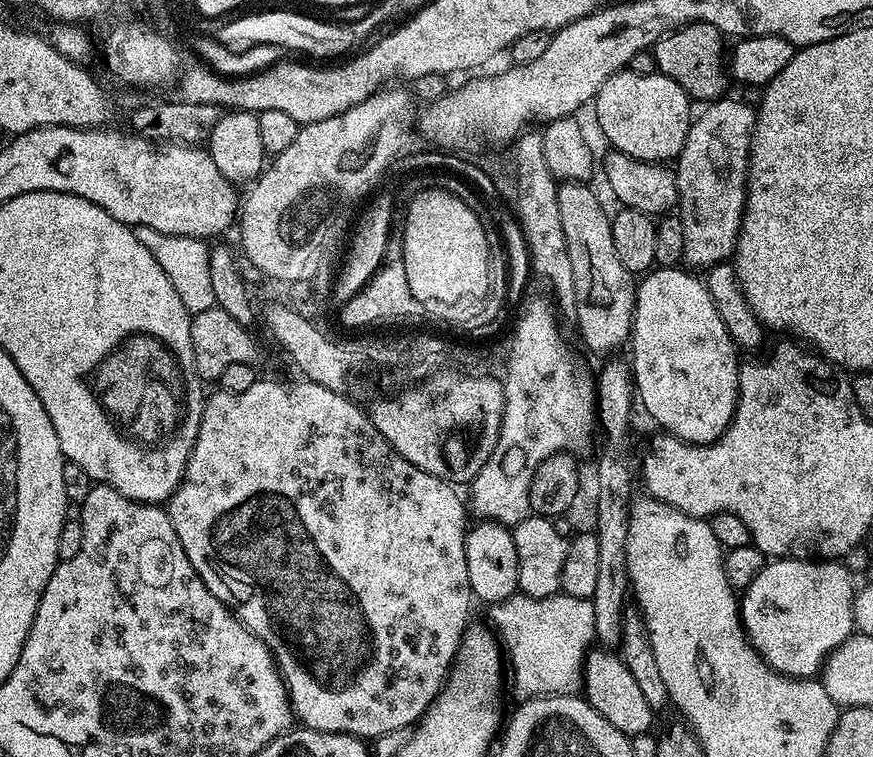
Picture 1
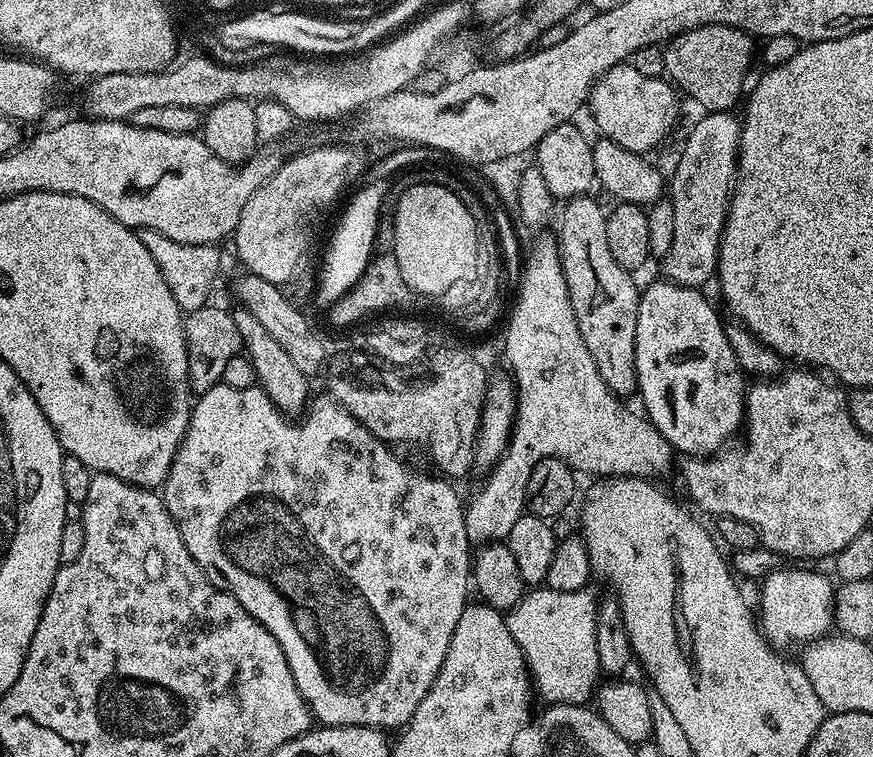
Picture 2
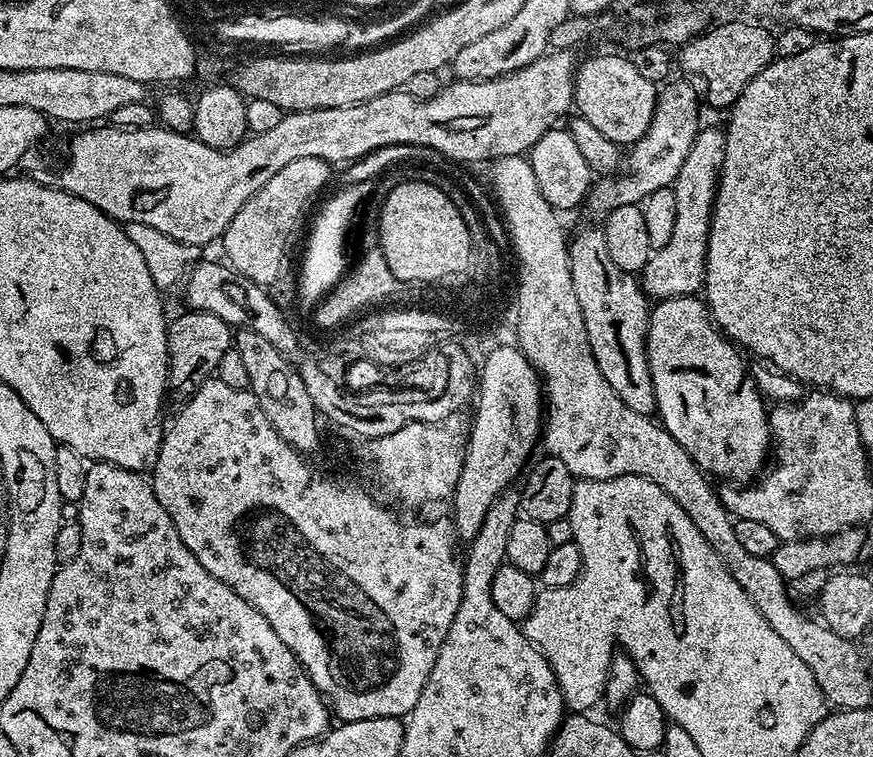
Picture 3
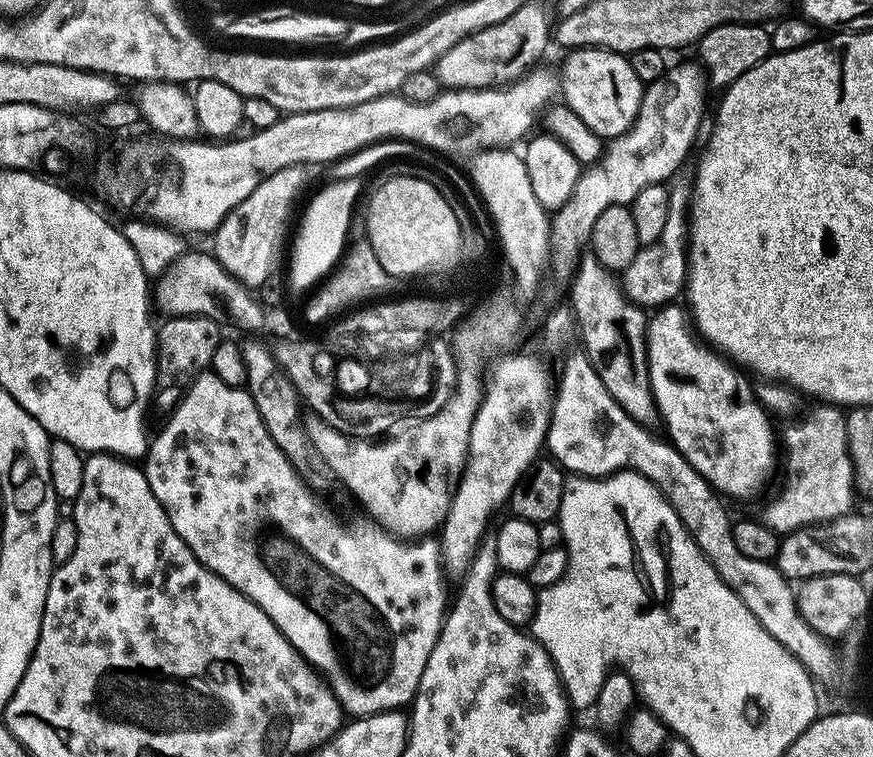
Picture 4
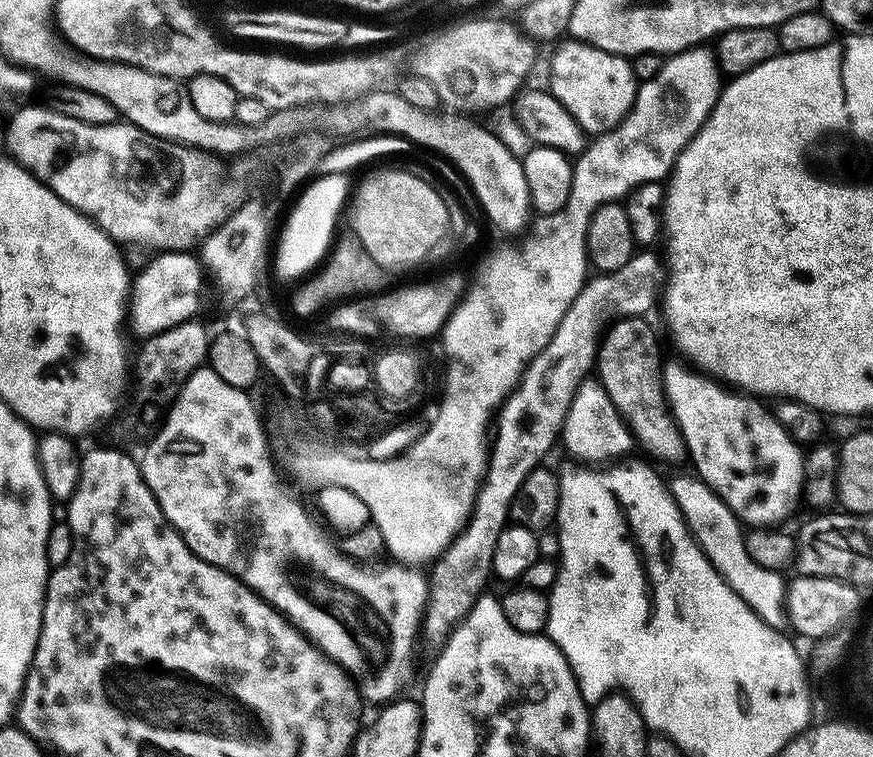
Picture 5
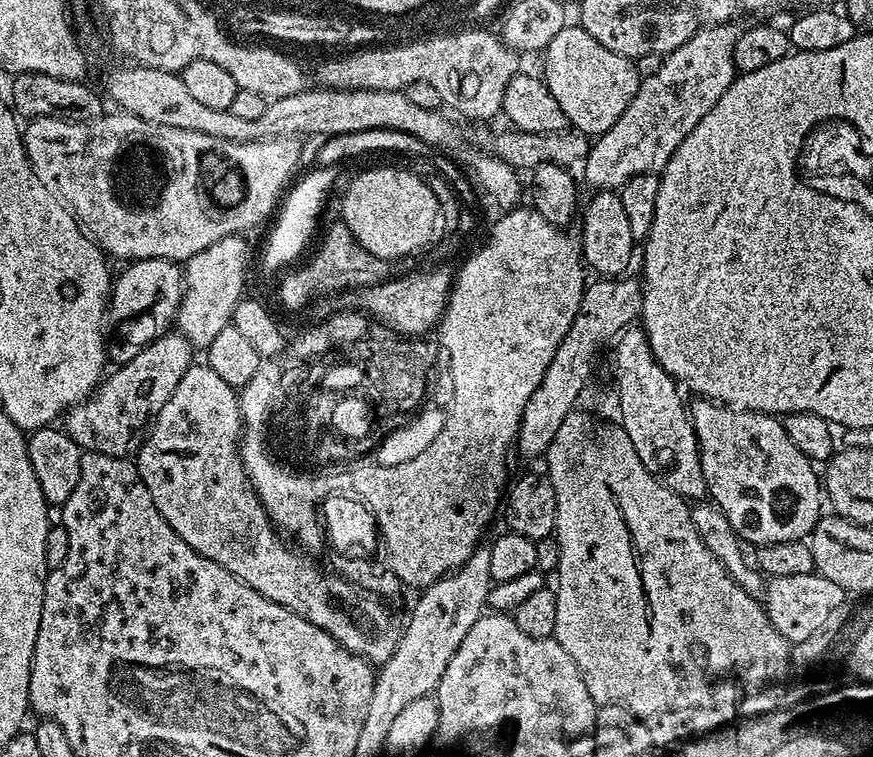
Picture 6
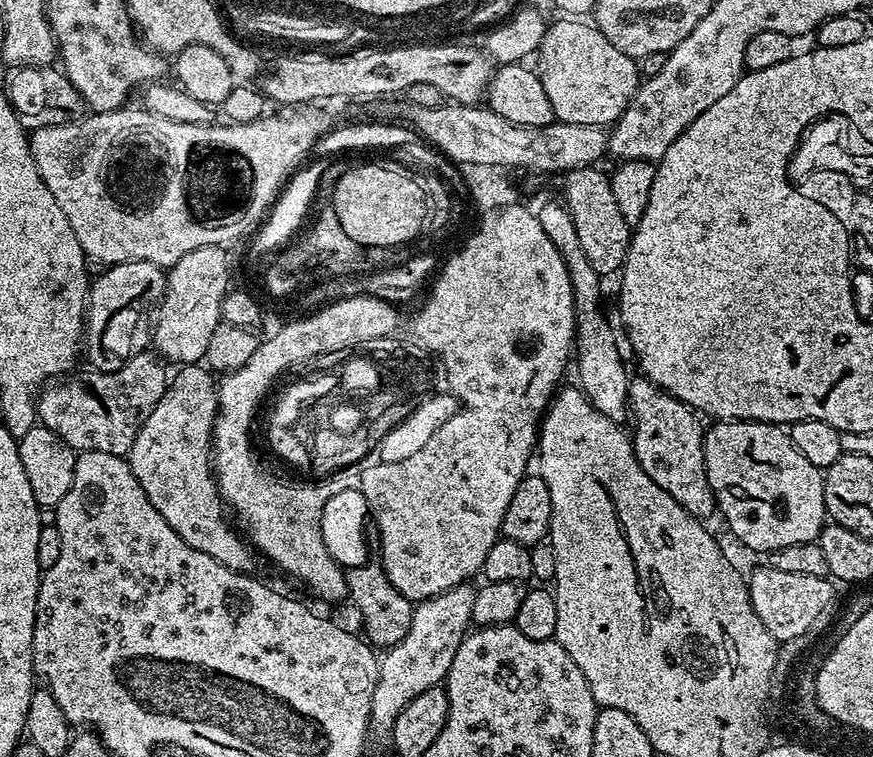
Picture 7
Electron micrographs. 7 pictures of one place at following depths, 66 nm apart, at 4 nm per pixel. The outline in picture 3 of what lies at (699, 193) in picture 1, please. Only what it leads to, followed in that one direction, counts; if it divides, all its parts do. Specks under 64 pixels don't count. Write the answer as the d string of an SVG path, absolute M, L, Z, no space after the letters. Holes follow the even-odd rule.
M701 127L676 175L676 217L674 234L666 246L655 249L638 273L638 283L644 295L657 301L674 296L699 293L704 280L704 254L708 245L708 226L718 183L720 163L724 160L724 132L721 129ZM656 296L656 297L655 297Z

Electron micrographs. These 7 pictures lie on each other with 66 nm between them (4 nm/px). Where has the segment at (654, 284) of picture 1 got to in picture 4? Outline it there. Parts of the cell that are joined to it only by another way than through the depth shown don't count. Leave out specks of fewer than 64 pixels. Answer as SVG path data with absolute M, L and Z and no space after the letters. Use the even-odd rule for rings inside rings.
M664 306L655 313L656 317L648 320L648 377L652 382L652 393L656 398L659 415L662 417L662 424L668 427L672 434L671 441L674 447L685 458L686 462L690 462L690 466L694 466L694 470L698 470L698 474L702 474L702 478L711 488L715 488L721 497L729 498L733 496L736 500L744 500L747 496L752 496L755 492L760 492L772 480L772 475L776 472L776 440L778 444L778 436L772 433L772 424L769 413L765 411L763 405L760 404L754 395L753 389L748 389L748 384L742 377L738 376L727 363L722 364L716 357L708 356L694 341L688 336L687 330L684 328L683 322L674 306Z

